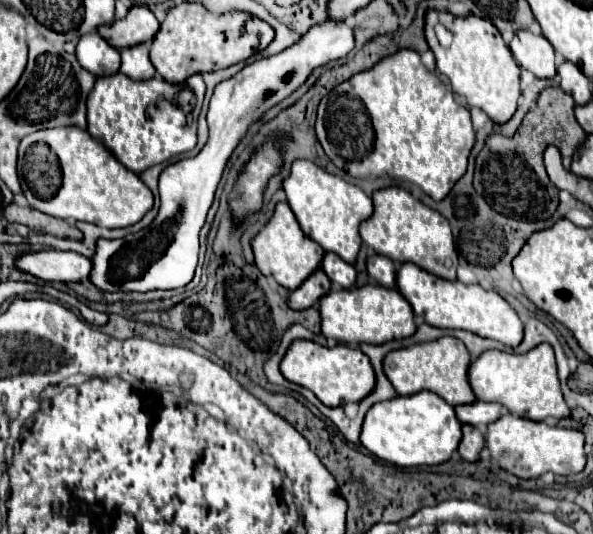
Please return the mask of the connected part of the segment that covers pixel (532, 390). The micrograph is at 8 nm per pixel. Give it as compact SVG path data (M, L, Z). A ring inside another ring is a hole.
M541 343L523 355L511 355L503 351L485 351L469 367L469 381L473 393L481 401L497 401L505 405L513 415L543 421L547 417L569 417L569 407L563 399L553 347Z

